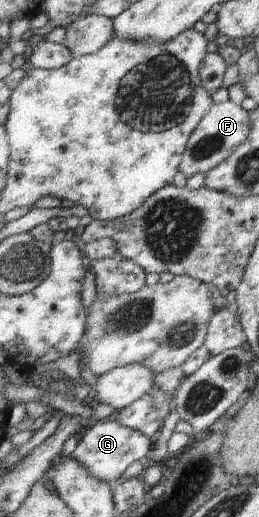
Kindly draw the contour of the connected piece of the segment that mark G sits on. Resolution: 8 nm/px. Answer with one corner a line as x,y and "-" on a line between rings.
117,420
113,422
99,421
95,426
89,428
83,438
78,442
76,449
72,452
73,458
81,462
95,478
103,482
113,483
123,476
123,472
133,462
146,463
152,452
153,442
137,430
124,426

